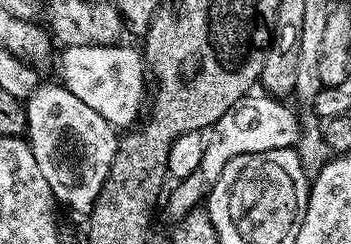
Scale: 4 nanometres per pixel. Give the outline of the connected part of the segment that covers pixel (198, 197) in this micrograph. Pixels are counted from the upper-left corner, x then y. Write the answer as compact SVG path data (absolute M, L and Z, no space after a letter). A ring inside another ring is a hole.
M251 94L236 102L236 106L232 106L232 110L228 110L228 114L224 114L224 118L220 118L214 127L209 129L208 135L205 137L206 145L204 146L204 158L200 158L200 166L191 176L177 181L169 189L166 200L166 212L171 216L171 221L177 222L182 217L187 216L191 210L199 207L209 197L212 186L216 182L216 178L220 178L220 174L224 170L224 166L228 166L228 162L232 162L232 158L236 158L240 154L260 154L264 150L280 150L281 148L294 148L298 142L298 114L293 107L289 108L289 103L283 102L281 99L275 99L267 94Z

